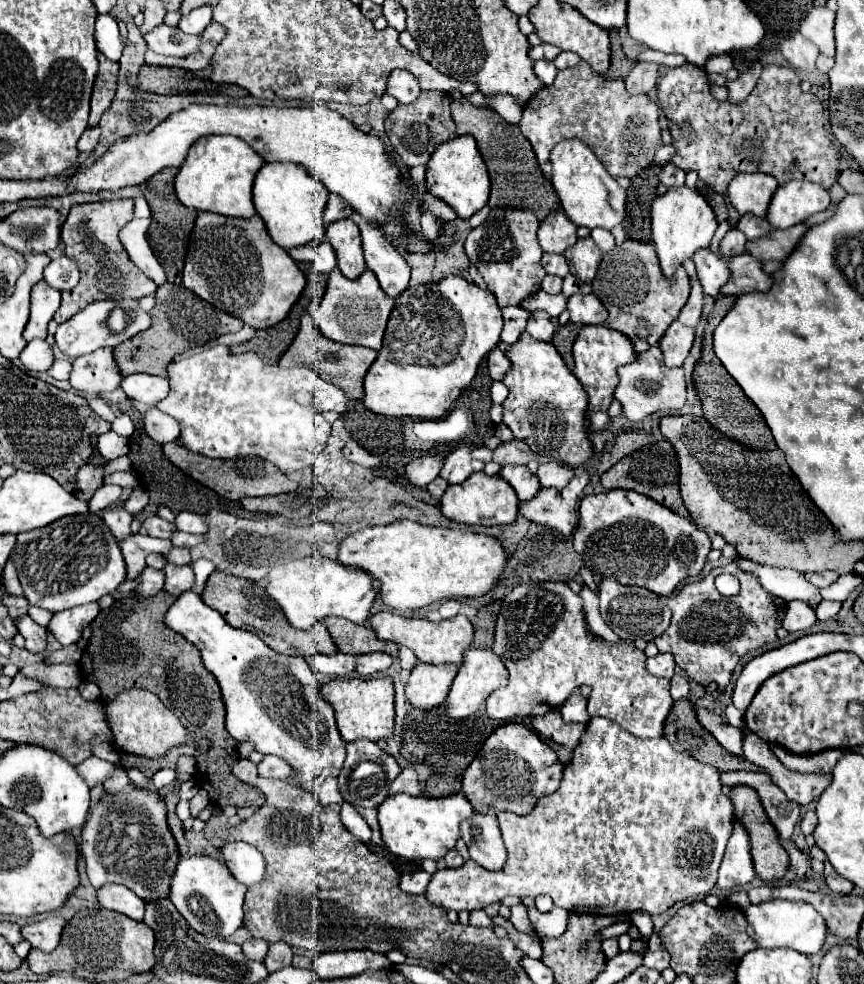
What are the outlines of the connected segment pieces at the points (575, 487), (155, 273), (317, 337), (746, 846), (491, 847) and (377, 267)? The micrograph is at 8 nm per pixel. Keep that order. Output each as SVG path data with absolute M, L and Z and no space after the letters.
M580 471L580 475L576 475L562 491L544 487L532 501L520 503L520 515L530 523L546 525L560 535L570 537L576 527L576 505L588 481L588 473Z
M132 219L130 223L126 223L120 229L118 237L120 237L124 251L132 259L132 263L142 273L146 273L156 285L162 285L166 281L164 269L158 263L158 259L154 257L150 245L148 245L148 239L146 239L146 231L148 231L150 223L152 223L152 219Z
M306 313L302 319L300 331L296 335L296 339L292 341L292 345L288 347L288 351L282 355L282 359L296 359L296 365L308 365L312 367L324 381L334 383L336 387L340 387L344 391L344 395L348 399L362 399L364 397L364 387L362 387L362 379L368 371L368 367L372 365L372 361L376 359L376 351L368 349L368 347L352 347L352 345L340 345L336 341L330 341L322 335L322 331L316 327L314 319L310 317L310 313Z
M734 821L732 835L726 845L726 853L718 871L718 889L734 889L750 883L754 879L754 863L750 853L750 839L746 827Z
M488 807L486 813L474 813L460 825L462 839L468 845L470 857L488 871L500 871L506 863L506 849L496 823L496 813Z
M352 211L350 219L356 221L362 231L362 247L368 269L374 271L386 295L398 297L408 287L410 279L410 267L406 259L392 247L392 243L384 239L376 223L368 223L368 219L364 219L358 211Z

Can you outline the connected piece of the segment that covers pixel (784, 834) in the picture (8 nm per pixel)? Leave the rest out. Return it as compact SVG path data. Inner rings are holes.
M728 771L728 773L720 773L720 781L722 785L728 787L736 787L736 785L748 785L752 789L756 789L760 793L762 805L770 817L770 821L774 823L774 827L778 829L782 839L788 839L794 831L794 825L800 819L800 805L790 801L784 791L772 783L772 779L758 771L758 773L750 773L750 771Z

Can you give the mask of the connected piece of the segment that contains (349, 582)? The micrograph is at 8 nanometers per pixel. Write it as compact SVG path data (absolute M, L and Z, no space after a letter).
M312 555L274 567L268 573L266 593L280 605L288 623L296 629L310 629L316 621L336 615L362 625L370 617L372 601L380 591L380 583L366 571L340 565L322 555Z

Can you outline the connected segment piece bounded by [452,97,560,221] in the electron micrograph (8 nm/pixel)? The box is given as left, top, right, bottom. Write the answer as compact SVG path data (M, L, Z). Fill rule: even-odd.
M464 97L452 101L452 117L456 121L458 135L472 135L478 143L482 159L490 173L490 207L510 207L510 209L530 209L536 213L538 221L544 221L552 211L560 209L560 199L552 187L552 181L546 179L540 171L540 165L534 157L534 151L528 139L520 133L518 125L506 123L496 111L474 107Z

